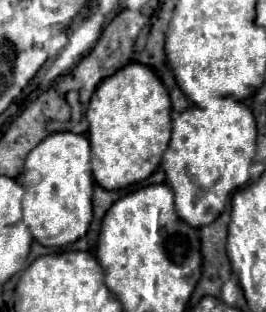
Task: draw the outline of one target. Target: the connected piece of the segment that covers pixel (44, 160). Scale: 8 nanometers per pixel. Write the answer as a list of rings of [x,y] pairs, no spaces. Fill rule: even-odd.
[[[55,132],[41,140],[27,156],[19,182],[25,190],[21,198],[21,220],[41,246],[65,246],[85,236],[93,218],[93,174],[91,148],[87,136]]]

